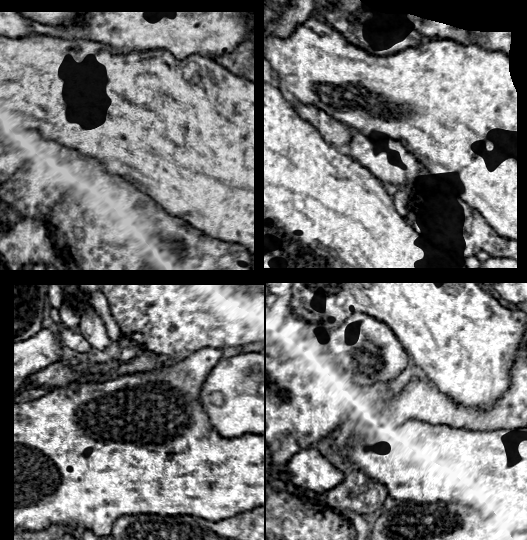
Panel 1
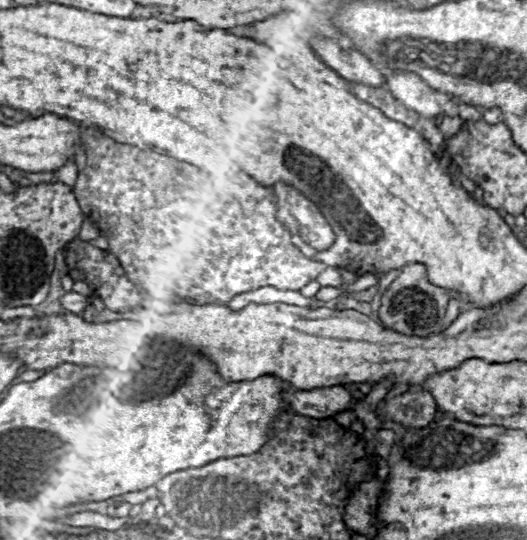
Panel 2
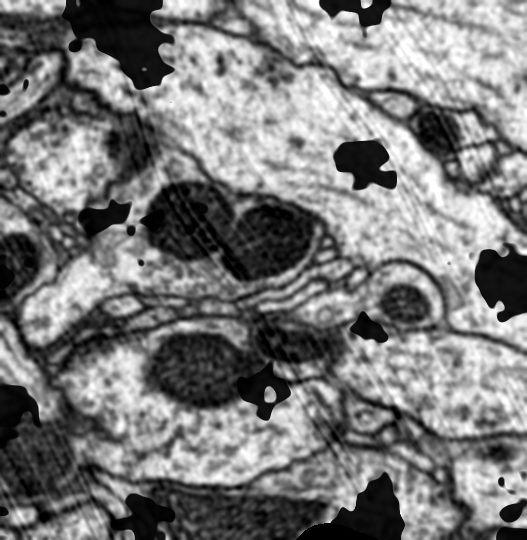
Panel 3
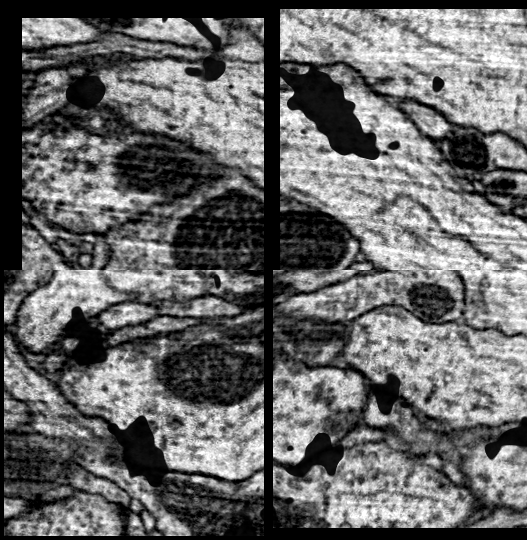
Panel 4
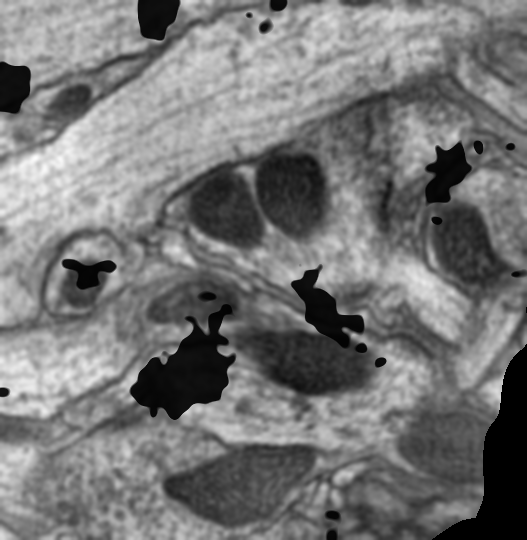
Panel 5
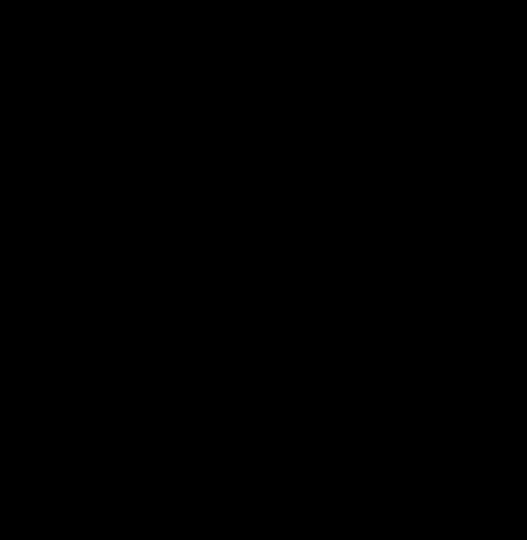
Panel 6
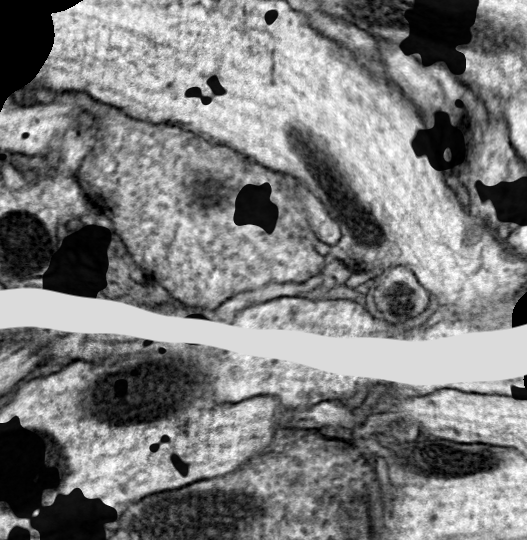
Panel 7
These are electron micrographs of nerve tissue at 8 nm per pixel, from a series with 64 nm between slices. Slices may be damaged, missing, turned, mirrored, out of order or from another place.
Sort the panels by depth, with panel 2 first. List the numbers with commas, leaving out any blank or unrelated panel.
2, 7, 1, 5, 3, 4

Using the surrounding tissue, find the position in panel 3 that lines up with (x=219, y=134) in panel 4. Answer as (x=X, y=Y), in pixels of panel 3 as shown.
(x=186, y=112)

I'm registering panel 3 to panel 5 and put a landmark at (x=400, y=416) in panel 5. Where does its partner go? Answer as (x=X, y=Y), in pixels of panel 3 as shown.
(x=89, y=429)

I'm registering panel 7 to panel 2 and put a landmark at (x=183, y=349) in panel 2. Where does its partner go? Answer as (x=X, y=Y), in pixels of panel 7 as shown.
(x=173, y=374)

